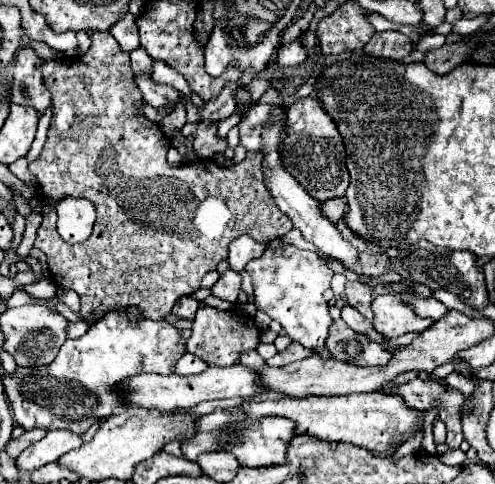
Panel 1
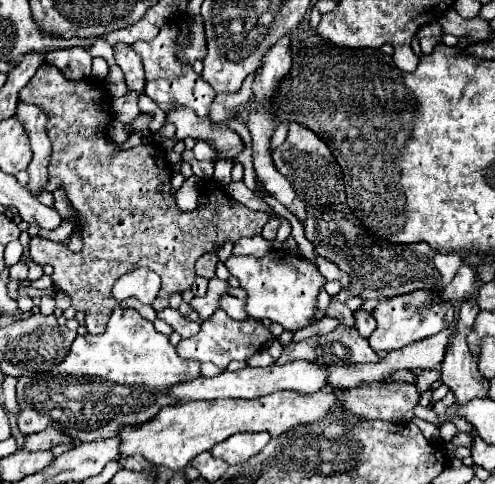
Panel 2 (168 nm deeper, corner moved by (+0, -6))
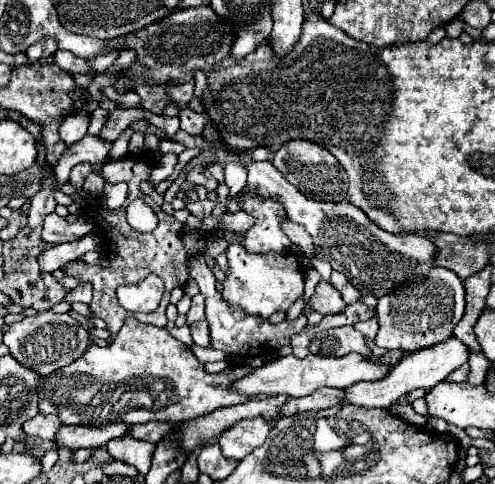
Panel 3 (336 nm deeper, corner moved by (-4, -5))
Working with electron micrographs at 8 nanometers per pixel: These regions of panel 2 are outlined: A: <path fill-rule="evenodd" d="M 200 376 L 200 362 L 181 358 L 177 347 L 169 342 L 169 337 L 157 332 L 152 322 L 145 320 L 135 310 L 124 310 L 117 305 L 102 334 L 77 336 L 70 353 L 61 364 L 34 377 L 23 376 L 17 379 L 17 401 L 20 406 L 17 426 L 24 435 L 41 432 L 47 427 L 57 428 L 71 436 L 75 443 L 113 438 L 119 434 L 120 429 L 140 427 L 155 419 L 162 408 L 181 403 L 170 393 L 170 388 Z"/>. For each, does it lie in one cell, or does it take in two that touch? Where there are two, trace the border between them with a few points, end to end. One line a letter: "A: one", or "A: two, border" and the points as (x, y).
A: one

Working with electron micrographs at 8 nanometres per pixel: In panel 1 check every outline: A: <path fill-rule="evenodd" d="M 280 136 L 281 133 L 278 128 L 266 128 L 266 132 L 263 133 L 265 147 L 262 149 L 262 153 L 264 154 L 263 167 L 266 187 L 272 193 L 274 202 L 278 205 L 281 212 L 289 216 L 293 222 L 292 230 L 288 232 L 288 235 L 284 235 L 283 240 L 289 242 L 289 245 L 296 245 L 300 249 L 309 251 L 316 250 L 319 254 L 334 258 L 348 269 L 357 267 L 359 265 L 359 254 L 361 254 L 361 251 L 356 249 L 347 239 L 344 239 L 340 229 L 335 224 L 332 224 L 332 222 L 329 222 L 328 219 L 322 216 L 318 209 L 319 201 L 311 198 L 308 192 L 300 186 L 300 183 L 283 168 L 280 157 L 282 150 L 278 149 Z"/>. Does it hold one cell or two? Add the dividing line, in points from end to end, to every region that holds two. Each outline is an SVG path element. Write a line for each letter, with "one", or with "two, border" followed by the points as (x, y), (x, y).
A: two, border (293, 228), (295, 227), (301, 236), (312, 244), (314, 249)

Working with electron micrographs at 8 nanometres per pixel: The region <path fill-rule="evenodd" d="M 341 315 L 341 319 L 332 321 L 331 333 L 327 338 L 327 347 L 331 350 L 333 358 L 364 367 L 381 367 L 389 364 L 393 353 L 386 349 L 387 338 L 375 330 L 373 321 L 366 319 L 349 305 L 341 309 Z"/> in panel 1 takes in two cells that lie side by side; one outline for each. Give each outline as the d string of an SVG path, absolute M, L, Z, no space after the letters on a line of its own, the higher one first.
M346 305L341 309L341 315L341 320L346 322L354 332L363 334L364 337L369 338L372 342L377 342L380 345L386 346L387 338L377 332L374 328L373 321L366 319L358 310L355 310L352 306Z
M341 319L332 321L327 347L335 360L355 366L385 366L393 356L386 346L372 342L363 334L357 334Z

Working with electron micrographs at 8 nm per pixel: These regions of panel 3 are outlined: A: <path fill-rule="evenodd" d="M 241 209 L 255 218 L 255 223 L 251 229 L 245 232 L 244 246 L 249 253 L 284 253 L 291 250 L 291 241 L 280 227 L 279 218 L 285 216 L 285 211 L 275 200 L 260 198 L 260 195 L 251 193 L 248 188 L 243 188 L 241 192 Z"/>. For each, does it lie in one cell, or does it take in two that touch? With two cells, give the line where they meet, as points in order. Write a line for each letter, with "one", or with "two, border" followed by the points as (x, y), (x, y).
A: one

